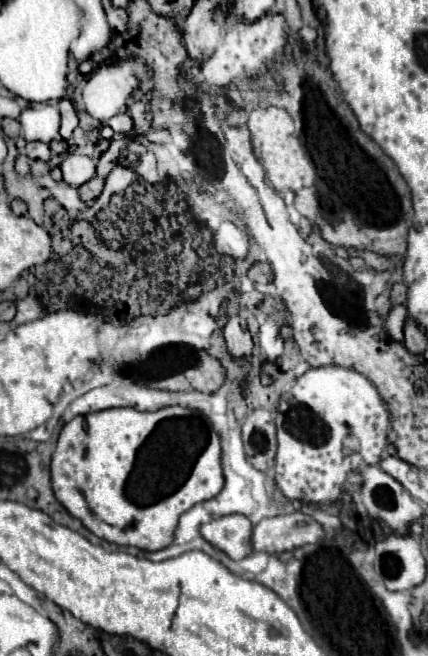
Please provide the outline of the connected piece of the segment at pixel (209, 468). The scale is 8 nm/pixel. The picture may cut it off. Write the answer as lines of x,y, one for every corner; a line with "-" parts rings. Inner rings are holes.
168,406
156,412
108,408
72,418
60,432
50,462
50,476
58,502
94,536
140,550
162,550
170,546
180,516
194,504
214,498
224,486
216,432
200,412
182,406

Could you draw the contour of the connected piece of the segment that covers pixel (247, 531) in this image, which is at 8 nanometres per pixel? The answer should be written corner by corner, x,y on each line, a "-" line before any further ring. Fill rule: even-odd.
230,514
214,518
208,524
200,526
200,536
206,538
214,548
222,550
232,560
242,560
252,552
250,546
252,524
242,514

